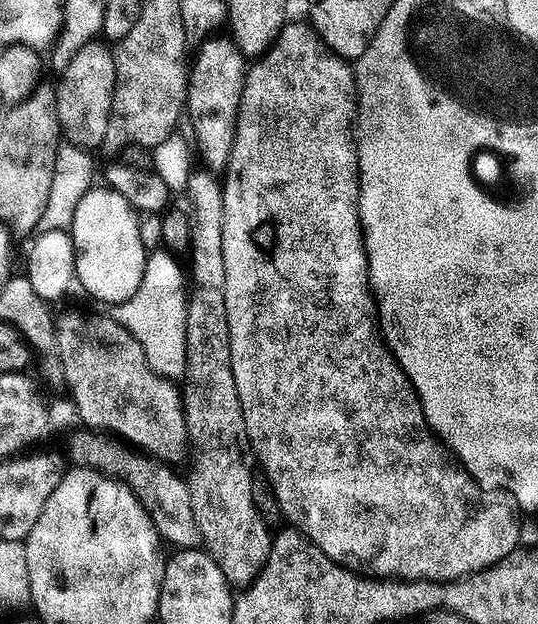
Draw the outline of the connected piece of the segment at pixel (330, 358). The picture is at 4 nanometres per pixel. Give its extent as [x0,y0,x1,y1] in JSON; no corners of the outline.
[221,22,520,581]

